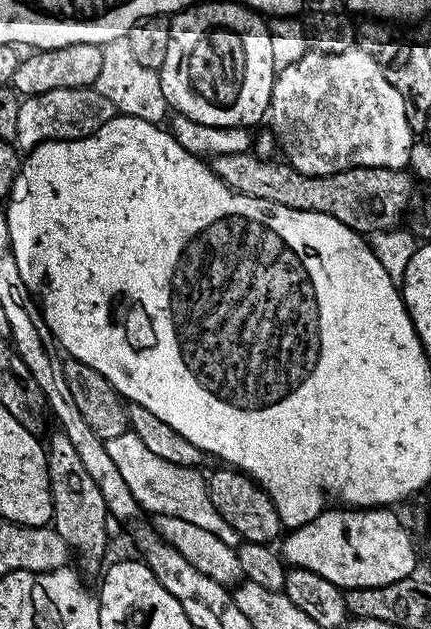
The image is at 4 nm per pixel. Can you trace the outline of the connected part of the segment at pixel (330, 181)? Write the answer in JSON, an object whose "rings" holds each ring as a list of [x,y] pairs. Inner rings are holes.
{"rings":[[[247,152],[241,154],[218,154],[211,159],[212,170],[236,194],[254,196],[258,200],[270,200],[286,208],[302,212],[322,212],[342,220],[351,230],[361,236],[376,230],[391,230],[412,202],[414,178],[407,169],[391,170],[359,166],[330,176],[311,178],[298,172],[293,166],[281,164]]]}

